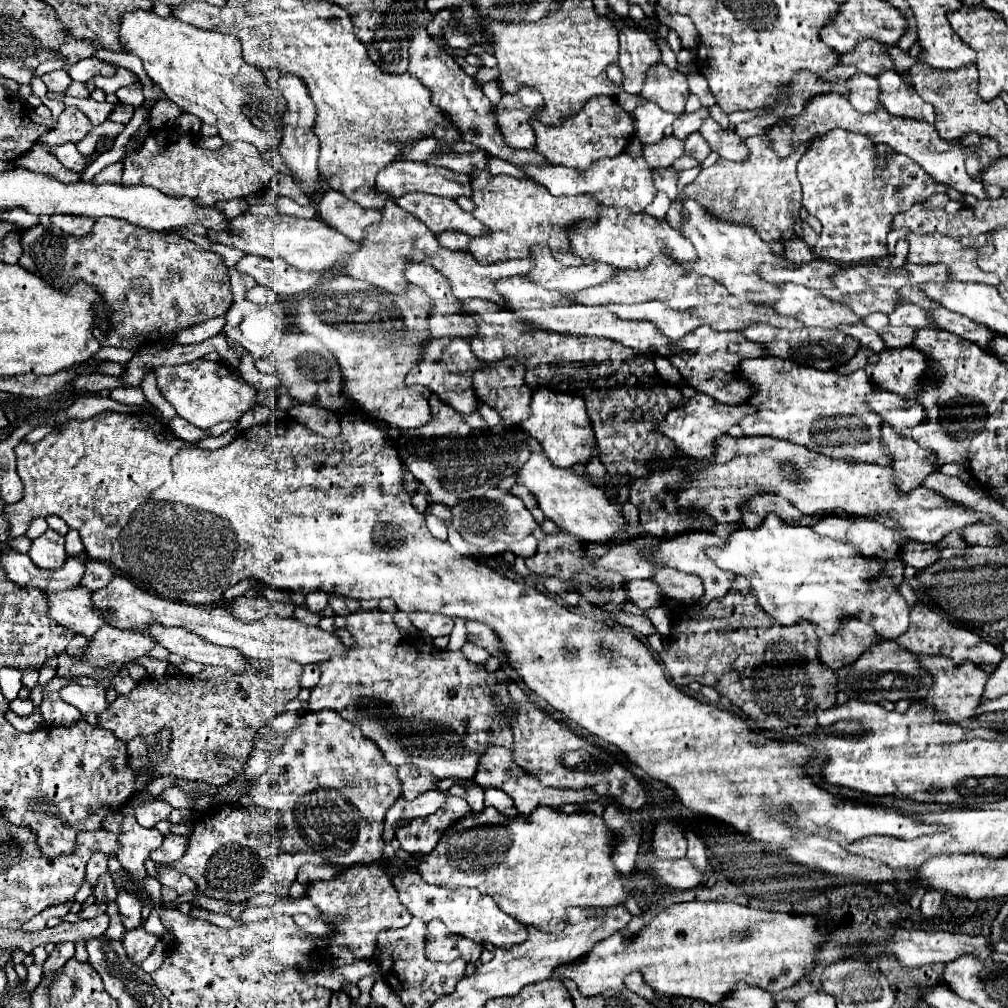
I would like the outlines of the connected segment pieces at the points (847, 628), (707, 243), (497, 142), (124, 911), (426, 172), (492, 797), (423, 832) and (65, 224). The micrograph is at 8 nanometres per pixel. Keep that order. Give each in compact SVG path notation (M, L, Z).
M848 618L842 622L840 634L820 634L820 660L824 666L832 670L840 670L840 666L848 666L856 662L864 650L870 650L878 642L876 630L870 624L860 622L856 618Z
M686 200L684 202L684 224L682 224L682 234L692 240L696 252L698 252L698 260L694 262L686 262L682 264L688 270L694 270L698 274L710 276L716 282L724 284L728 288L730 294L734 296L742 296L746 292L764 292L768 294L772 300L778 298L778 284L770 284L760 276L760 264L772 264L776 268L794 268L784 256L774 254L774 250L770 248L768 242L764 242L756 230L752 230L750 226L732 226L730 222L720 222L718 218L710 216L698 202L694 200Z
M424 26L420 30L412 30L408 34L408 50L410 50L410 66L408 72L418 78L426 88L432 90L432 102L444 110L448 120L458 126L462 140L472 142L474 146L480 146L490 156L500 158L504 162L510 162L514 166L544 166L550 164L542 154L536 154L536 150L512 150L510 146L504 146L504 138L500 138L500 130L496 130L496 120L492 118L492 104L484 96L484 92L476 86L474 78L470 78L450 54L446 54L426 32Z
M120 890L118 892L118 908L120 908L120 918L122 918L122 926L126 932L138 928L142 924L142 916L140 916L140 898L136 898L134 894Z
M394 162L386 166L378 176L376 176L376 188L378 192L392 194L394 198L400 198L408 192L426 192L426 194L436 194L436 196L446 196L446 198L460 198L460 196L472 196L472 186L470 186L470 174L456 174L452 170L432 166L426 162Z
M496 788L486 790L484 806L492 806L492 808L496 808L500 814L510 816L510 818L512 818L512 816L518 816L518 810L516 810L516 806L514 806L514 800L512 800L506 792L496 790Z
M450 796L442 808L438 808L434 814L424 818L414 818L410 826L400 828L396 832L396 838L400 842L400 848L404 852L420 852L430 854L440 836L460 818L472 814L468 802L458 796Z
M54 214L52 216L52 224L62 228L66 234L72 234L72 236L88 236L92 226L94 226L94 220L92 218L84 218L84 216L64 216L64 214Z

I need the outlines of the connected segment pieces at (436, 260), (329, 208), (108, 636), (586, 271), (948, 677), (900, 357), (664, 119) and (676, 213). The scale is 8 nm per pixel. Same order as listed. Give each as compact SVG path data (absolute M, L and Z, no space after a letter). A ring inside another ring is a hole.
M438 248L434 252L432 266L452 282L452 292L454 292L456 298L460 298L460 300L482 298L482 300L496 302L504 310L508 310L508 306L506 306L504 298L496 292L496 282L500 278L524 276L534 268L534 264L530 260L506 260L506 262L496 262L496 264L490 264L490 266L484 266L484 264L476 262L476 258L472 258L472 254L468 254L468 252L454 252L454 250L446 250L446 248Z
M328 190L320 200L320 218L342 232L350 240L364 240L366 228L374 222L380 222L378 210L362 208L360 204L348 200L336 190Z
M104 624L100 630L96 630L96 638L88 642L88 648L80 658L94 668L106 668L108 664L124 664L132 658L148 656L154 646L156 644L152 638L144 634Z
M536 244L532 250L532 262L536 268L526 276L528 280L544 286L554 288L560 292L578 292L584 288L600 286L614 278L616 268L600 262L584 264L584 266L562 266L554 256L548 244Z
M918 656L918 660L934 676L934 686L930 688L924 702L934 704L936 710L940 712L940 718L944 718L944 720L954 720L954 722L968 722L968 718L976 720L978 718L976 708L984 700L982 692L984 692L984 686L986 686L986 680L990 674L986 674L982 668L978 668L970 662L956 666L952 662L952 658L948 658L948 656Z
M890 348L880 354L870 354L864 370L882 390L910 398L912 394L916 394L916 390L920 390L920 374L928 370L928 362L924 362L924 354L920 354L920 350L916 348Z
M646 102L642 106L636 106L636 110L632 112L632 118L634 118L634 130L636 130L634 136L642 144L658 144L664 138L664 128L672 124L678 116L664 112L652 102Z
M676 198L674 202L672 202L672 206L670 206L670 210L668 210L668 214L666 214L666 222L670 224L670 226L674 226L674 228L680 228L680 200Z

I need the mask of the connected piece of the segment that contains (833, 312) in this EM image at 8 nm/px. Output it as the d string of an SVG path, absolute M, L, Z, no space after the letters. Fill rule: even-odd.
M782 284L780 300L774 304L774 308L782 316L792 316L800 320L804 326L838 328L842 324L864 322L864 318L856 316L848 306L798 284Z

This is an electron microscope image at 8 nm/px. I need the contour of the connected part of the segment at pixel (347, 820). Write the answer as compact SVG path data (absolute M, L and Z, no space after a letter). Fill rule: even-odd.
M322 710L318 714L308 712L302 726L282 736L286 740L284 748L272 754L270 772L252 780L248 796L256 806L264 810L274 808L282 812L282 826L286 828L286 850L288 846L298 848L298 842L302 842L302 832L346 828L350 866L378 862L384 848L384 814L402 794L398 770L384 760L378 746L374 746L376 750L372 750L372 744L376 742L364 738L358 726L354 726L334 710ZM362 858L370 862L360 862Z

